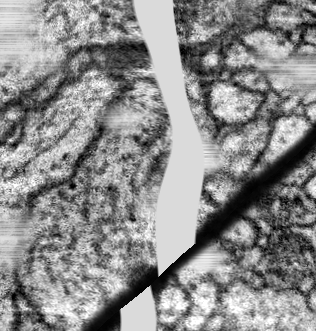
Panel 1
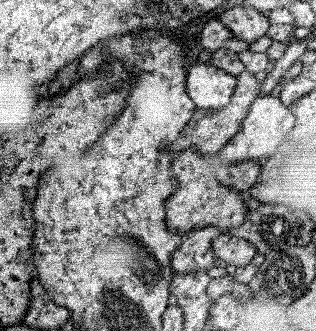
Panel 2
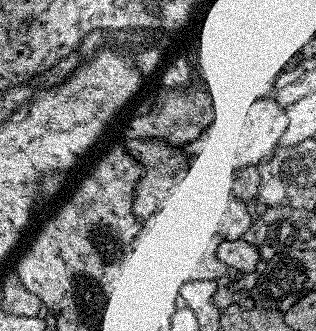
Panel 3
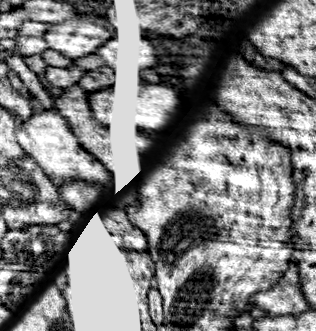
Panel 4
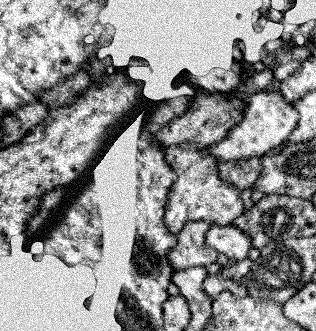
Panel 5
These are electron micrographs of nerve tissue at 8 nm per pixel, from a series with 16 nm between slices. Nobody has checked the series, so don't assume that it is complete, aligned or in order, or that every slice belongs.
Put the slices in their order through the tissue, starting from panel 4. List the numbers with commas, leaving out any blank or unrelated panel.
4, 2, 1, 3, 5

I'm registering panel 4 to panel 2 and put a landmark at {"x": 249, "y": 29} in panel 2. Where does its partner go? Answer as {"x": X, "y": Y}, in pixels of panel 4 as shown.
{"x": 72, "y": 44}

